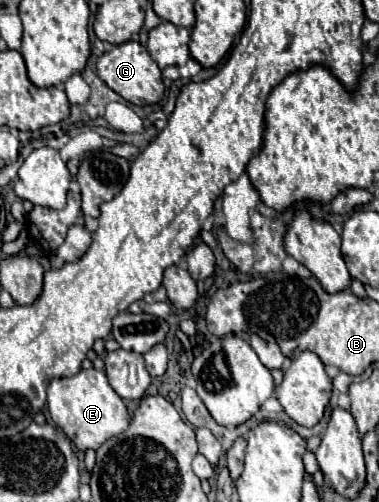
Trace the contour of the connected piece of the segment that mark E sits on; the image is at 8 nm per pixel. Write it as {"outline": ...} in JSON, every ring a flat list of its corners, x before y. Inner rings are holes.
{"outline":[[80,370,76,376,52,380,48,386,48,410,55,426,60,426,64,434,82,452,88,448,98,450,114,434,120,434,130,424,130,414,124,400,112,390,108,378,102,370]]}

